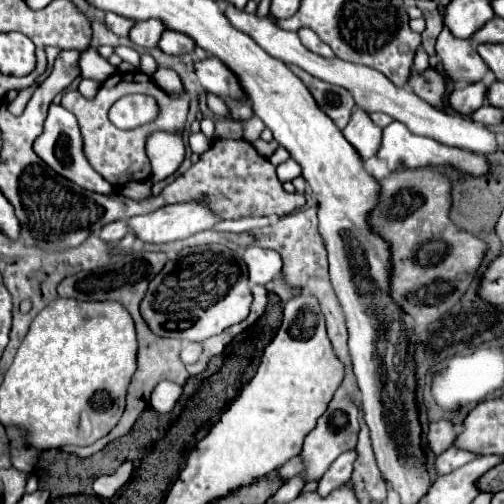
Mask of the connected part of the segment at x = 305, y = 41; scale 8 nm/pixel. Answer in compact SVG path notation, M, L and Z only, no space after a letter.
M300 29L298 31L298 37L300 37L300 41L302 41L302 45L304 47L308 47L310 51L314 51L314 53L318 53L318 55L322 55L322 57L328 57L328 59L332 59L334 57L334 53L332 53L332 49L326 45L326 43L322 43L320 39L318 39L318 35L312 31L312 29Z

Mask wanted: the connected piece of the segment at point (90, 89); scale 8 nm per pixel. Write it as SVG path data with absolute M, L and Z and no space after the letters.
M82 79L82 83L80 83L80 93L82 93L84 97L92 99L92 97L98 93L98 87L100 87L100 83L94 81L94 79Z

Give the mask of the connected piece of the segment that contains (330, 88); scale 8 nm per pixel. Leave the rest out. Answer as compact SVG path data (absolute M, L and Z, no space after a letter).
M290 65L290 69L294 71L296 77L300 77L304 81L304 85L308 87L308 91L312 93L312 97L318 101L318 107L340 127L344 129L350 121L352 109L354 109L354 99L352 95L344 89L344 87L336 87L330 83L320 81L318 77L312 77L310 73L306 73L304 69Z

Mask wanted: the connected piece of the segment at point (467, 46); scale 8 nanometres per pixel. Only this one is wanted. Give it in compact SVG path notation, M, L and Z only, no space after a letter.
M446 25L436 41L436 55L440 57L444 73L456 81L458 87L464 87L472 81L482 81L488 73L488 67L476 53L474 45L454 37Z

